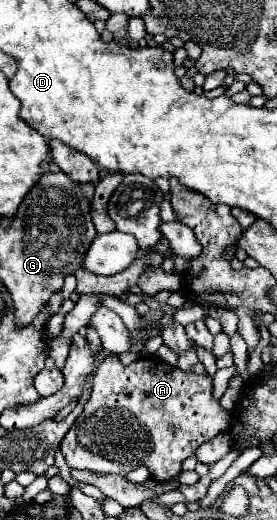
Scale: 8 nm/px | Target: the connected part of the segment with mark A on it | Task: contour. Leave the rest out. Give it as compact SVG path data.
M107 355L93 375L91 399L67 431L61 453L73 469L127 475L145 465L155 481L165 483L181 473L181 463L199 445L229 425L231 415L213 399L211 377L175 369L157 355L139 357L127 367L117 355Z

